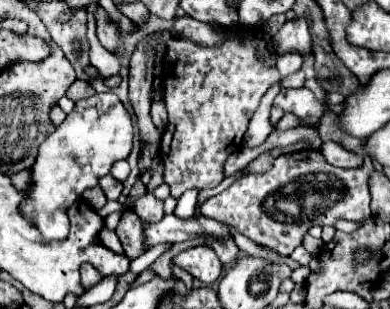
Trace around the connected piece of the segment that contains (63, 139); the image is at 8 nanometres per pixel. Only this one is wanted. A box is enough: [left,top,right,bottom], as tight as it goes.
[22,93,132,239]

